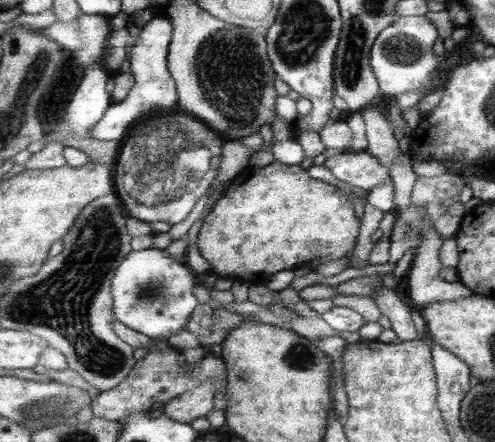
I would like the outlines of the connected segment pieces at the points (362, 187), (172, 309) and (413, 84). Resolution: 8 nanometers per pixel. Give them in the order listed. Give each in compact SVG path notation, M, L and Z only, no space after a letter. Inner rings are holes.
M366 151L343 152L326 159L324 165L336 178L351 185L361 196L365 196L382 182L391 181L389 167Z
M166 249L133 250L117 269L112 280L116 318L137 332L151 338L165 338L181 332L189 324L199 300L192 292L195 274L186 263L173 258Z
M425 15L400 17L379 34L371 51L371 66L384 100L395 101L395 96L415 90L422 90L423 96L437 90L441 81L436 79L444 64L444 58L433 54L433 44L437 38L437 26Z

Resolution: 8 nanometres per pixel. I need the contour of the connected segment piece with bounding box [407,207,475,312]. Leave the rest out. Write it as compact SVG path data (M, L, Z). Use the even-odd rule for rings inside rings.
M425 207L421 208L421 216L423 216L424 226L424 243L418 248L415 258L412 260L410 270L407 272L408 284L410 288L410 296L414 310L421 312L421 309L433 304L434 302L449 302L453 300L459 300L460 298L467 298L475 294L474 290L471 290L465 284L447 282L439 277L439 270L443 268L441 264L441 258L439 258L439 248L443 246L444 238L437 232L434 227L433 219L429 215L429 211Z

